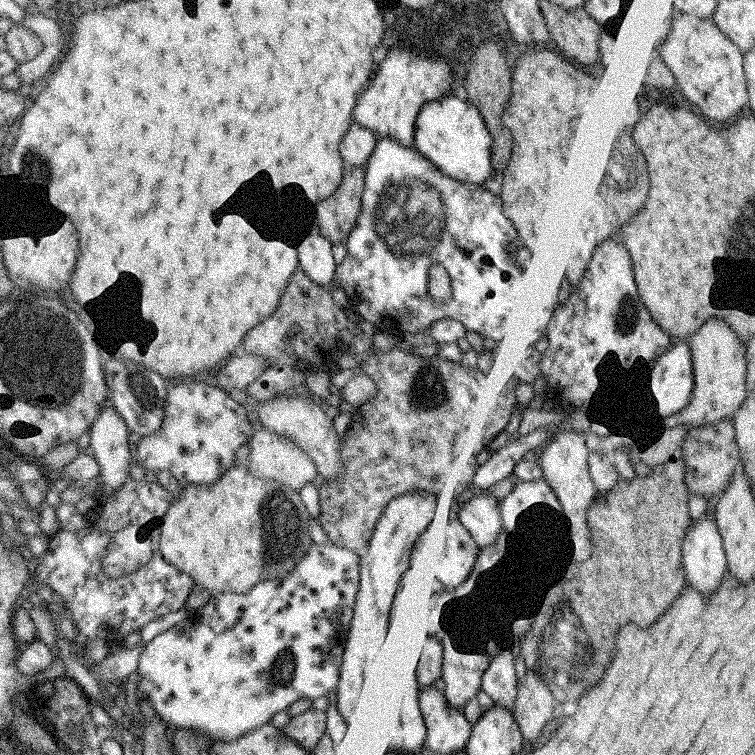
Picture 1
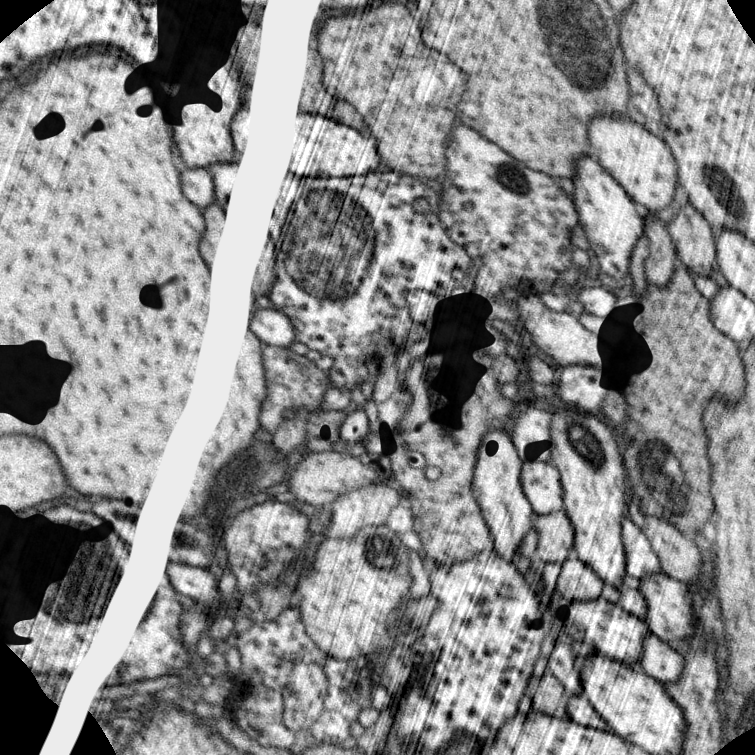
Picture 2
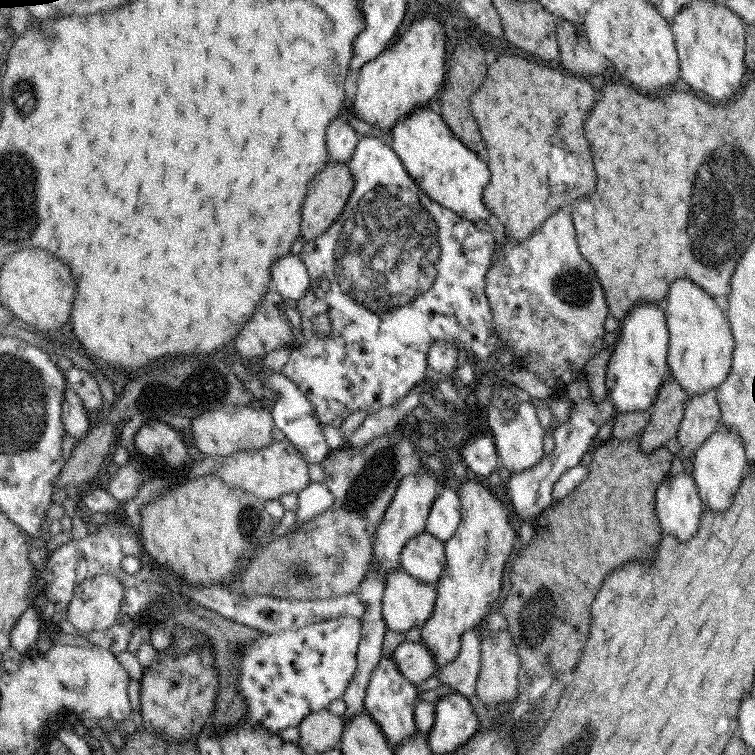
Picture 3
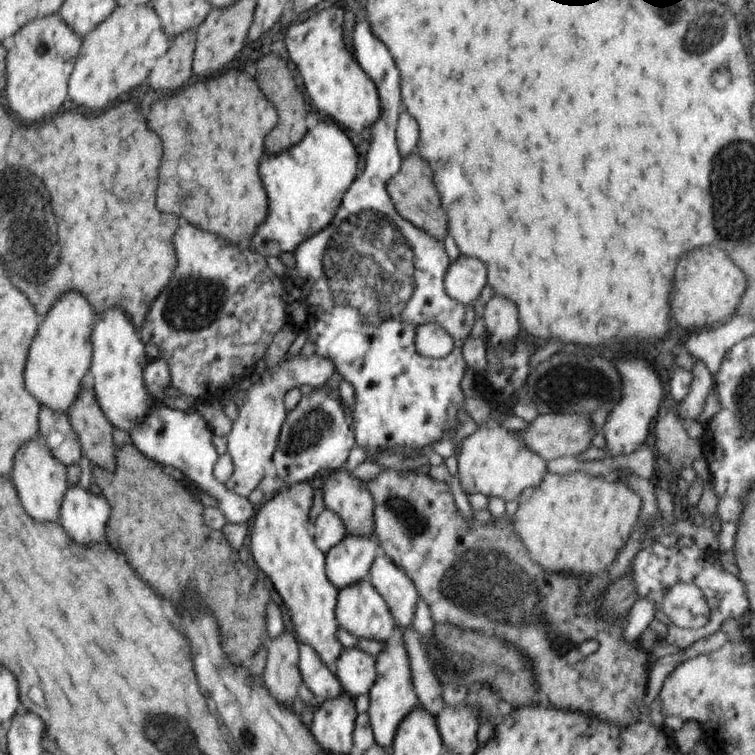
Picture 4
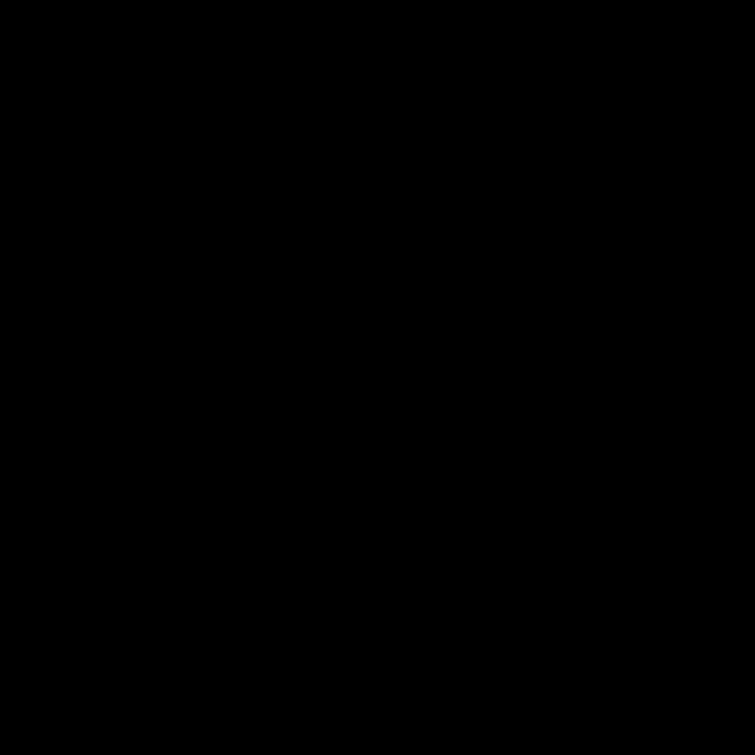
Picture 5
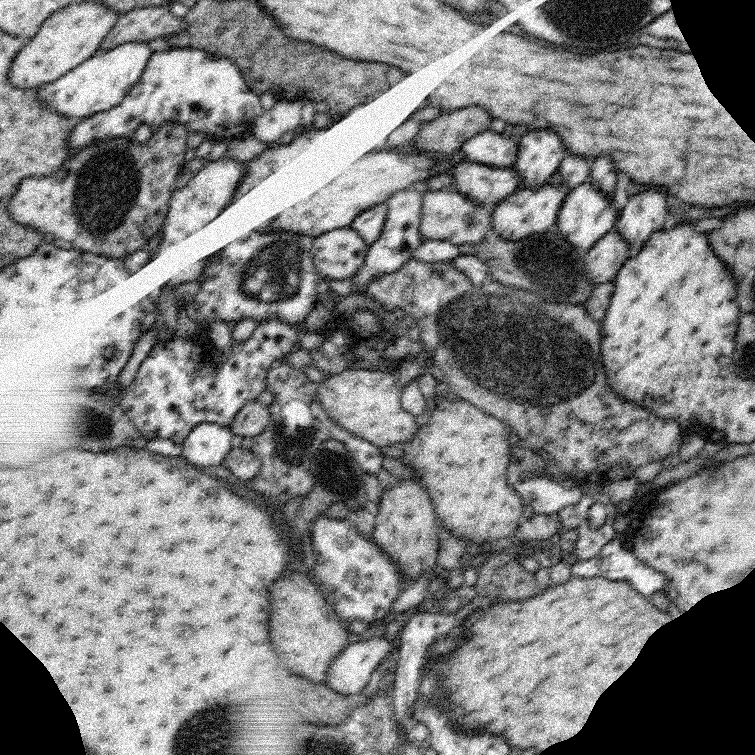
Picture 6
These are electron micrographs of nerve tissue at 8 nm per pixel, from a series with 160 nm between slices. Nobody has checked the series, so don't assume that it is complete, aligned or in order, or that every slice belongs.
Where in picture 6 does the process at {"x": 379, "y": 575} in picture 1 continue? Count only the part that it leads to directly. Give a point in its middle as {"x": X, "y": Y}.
{"x": 337, "y": 251}

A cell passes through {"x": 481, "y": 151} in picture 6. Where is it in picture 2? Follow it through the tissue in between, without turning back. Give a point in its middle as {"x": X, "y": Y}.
{"x": 642, "y": 558}

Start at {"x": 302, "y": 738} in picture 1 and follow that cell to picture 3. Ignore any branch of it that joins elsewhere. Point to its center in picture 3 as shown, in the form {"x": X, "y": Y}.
{"x": 324, "y": 730}

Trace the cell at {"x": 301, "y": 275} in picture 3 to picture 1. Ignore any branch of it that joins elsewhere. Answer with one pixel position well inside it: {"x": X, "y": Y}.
{"x": 317, "y": 261}

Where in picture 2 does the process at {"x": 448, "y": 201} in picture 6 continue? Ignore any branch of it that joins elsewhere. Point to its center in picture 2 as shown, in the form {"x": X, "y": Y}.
{"x": 556, "y": 531}

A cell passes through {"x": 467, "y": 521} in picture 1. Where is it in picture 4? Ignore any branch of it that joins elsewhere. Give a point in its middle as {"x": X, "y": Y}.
{"x": 328, "y": 530}

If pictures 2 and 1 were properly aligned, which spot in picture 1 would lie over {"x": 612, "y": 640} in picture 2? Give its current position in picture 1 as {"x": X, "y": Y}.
{"x": 431, "y": 717}

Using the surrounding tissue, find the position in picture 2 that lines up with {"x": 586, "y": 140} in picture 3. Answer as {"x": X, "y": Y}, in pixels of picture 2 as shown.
{"x": 432, "y": 37}

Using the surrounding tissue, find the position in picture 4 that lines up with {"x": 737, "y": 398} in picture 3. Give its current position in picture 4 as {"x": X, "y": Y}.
{"x": 29, "y": 435}

